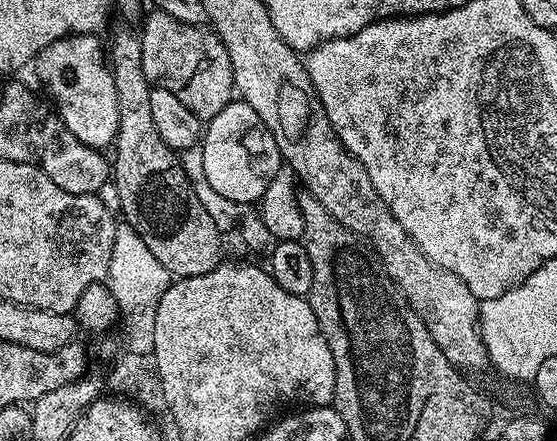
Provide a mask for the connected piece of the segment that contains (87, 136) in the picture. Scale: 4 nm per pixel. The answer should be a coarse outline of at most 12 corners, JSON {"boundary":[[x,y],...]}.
{"boundary":[[92,33],[38,53],[38,81],[80,143],[102,151],[120,107]]}

